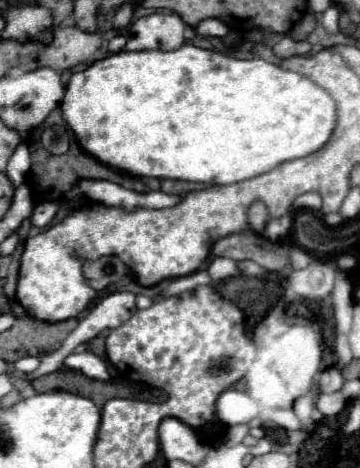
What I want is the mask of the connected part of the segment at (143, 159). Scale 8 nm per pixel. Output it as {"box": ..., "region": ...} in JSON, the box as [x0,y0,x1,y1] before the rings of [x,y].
{"box":[61,43,335,185],"region":[[[185,43],[175,51],[159,51],[159,49],[155,49],[155,51],[119,51],[111,57],[95,61],[89,69],[71,75],[69,85],[65,89],[65,97],[61,101],[61,111],[63,111],[63,119],[69,123],[69,127],[77,135],[81,147],[89,155],[97,157],[101,163],[105,163],[113,169],[129,171],[131,175],[137,175],[137,177],[181,179],[181,181],[197,181],[197,183],[205,183],[205,185],[229,185],[229,183],[245,181],[245,179],[263,175],[285,161],[307,157],[307,155],[315,153],[317,149],[321,149],[329,141],[329,137],[335,129],[335,101],[333,101],[333,97],[325,89],[321,89],[317,83],[313,83],[309,77],[295,73],[295,71],[289,71],[289,69],[283,69],[279,65],[273,65],[265,59],[233,59],[233,57],[225,57],[215,51],[195,47],[193,43]]]}

